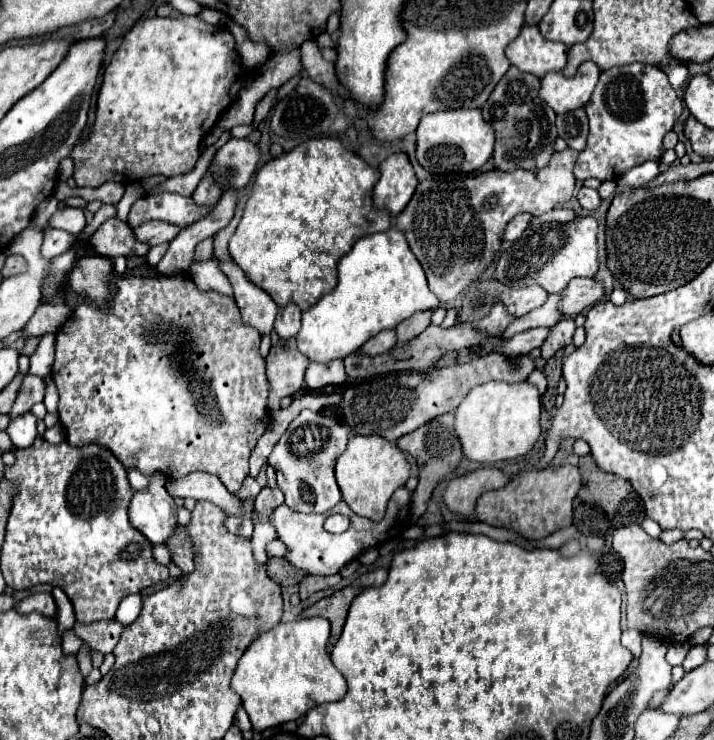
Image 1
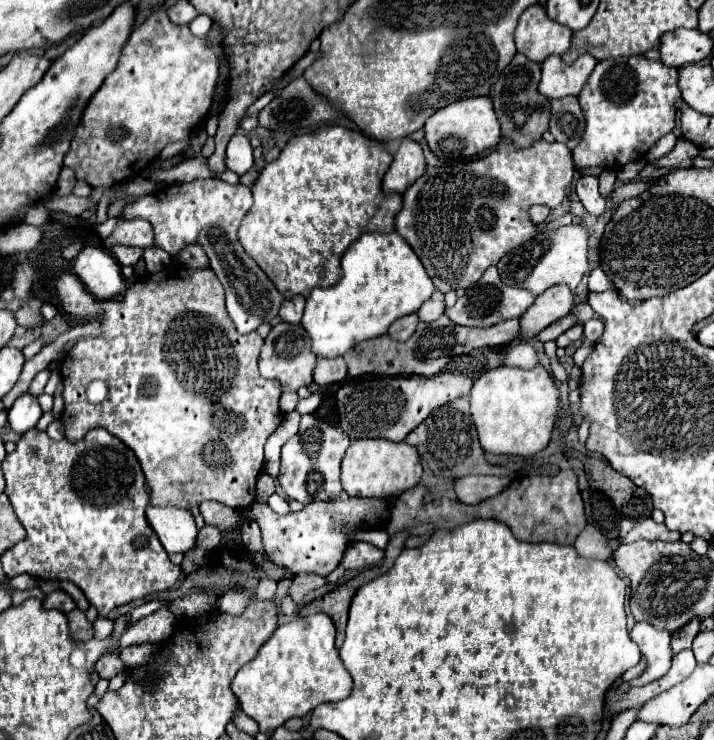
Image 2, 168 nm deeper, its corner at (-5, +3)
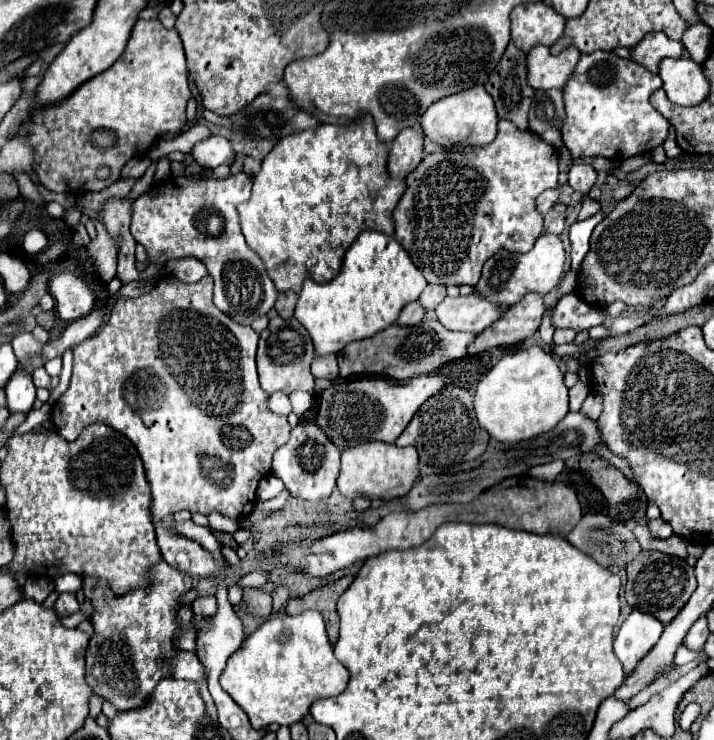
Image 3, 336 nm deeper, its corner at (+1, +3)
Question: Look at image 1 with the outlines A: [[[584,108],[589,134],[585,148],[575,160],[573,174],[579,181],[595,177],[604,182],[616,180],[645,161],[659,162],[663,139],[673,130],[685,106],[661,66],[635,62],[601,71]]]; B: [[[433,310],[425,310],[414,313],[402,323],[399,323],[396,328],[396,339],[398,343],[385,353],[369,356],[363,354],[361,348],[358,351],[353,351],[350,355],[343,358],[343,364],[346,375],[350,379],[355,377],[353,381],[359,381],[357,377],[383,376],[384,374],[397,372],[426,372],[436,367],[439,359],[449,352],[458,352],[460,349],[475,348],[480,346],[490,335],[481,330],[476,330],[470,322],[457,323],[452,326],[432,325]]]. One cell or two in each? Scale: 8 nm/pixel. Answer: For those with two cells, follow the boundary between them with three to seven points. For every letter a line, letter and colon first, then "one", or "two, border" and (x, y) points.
A: one
B: two, border (430, 324), (413, 338), (398, 342)

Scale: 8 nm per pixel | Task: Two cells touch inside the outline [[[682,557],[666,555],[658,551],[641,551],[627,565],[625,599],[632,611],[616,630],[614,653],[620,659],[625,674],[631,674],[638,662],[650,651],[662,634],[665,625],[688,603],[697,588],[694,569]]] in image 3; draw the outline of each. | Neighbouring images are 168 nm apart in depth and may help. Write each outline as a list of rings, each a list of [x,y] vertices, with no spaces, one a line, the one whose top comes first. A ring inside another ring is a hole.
[[[641,551],[627,565],[625,599],[632,609],[641,610],[658,618],[663,625],[669,624],[688,603],[697,588],[694,569],[682,557],[666,555],[658,551]]]
[[[632,609],[616,630],[613,643],[614,653],[620,659],[625,674],[631,674],[644,655],[658,643],[664,628],[658,618]]]

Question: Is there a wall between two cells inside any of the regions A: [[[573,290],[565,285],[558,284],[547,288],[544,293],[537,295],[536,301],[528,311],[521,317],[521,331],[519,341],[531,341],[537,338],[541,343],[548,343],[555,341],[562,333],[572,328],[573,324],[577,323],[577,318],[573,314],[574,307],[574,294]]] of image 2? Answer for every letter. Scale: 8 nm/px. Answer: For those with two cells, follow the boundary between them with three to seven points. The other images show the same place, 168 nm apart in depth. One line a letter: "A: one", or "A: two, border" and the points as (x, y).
A: two, border (572, 313), (549, 323), (535, 337)

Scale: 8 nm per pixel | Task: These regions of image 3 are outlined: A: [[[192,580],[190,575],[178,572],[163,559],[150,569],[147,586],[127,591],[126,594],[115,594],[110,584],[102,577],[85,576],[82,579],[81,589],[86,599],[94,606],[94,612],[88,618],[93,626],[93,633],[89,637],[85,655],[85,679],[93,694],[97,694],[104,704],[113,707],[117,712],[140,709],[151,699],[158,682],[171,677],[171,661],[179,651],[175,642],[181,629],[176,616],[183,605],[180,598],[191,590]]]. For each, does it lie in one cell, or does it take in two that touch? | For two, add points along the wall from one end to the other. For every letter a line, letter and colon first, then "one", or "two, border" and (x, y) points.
A: one

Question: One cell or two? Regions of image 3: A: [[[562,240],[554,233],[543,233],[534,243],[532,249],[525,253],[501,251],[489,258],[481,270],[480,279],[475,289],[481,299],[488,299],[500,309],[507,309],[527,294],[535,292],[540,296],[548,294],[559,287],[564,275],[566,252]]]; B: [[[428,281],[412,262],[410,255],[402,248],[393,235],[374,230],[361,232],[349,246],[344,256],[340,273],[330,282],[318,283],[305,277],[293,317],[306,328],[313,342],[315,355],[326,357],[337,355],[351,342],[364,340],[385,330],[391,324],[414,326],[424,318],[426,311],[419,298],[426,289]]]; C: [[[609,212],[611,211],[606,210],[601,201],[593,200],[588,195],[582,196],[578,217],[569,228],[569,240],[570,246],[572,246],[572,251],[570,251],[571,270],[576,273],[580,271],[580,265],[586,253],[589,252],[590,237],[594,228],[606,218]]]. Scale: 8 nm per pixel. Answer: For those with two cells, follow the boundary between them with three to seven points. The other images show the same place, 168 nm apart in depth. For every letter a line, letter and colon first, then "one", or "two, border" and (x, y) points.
A: one
B: two, border (418, 300), (410, 301), (399, 312), (397, 322)
C: two, border (603, 207), (585, 219), (575, 221)

